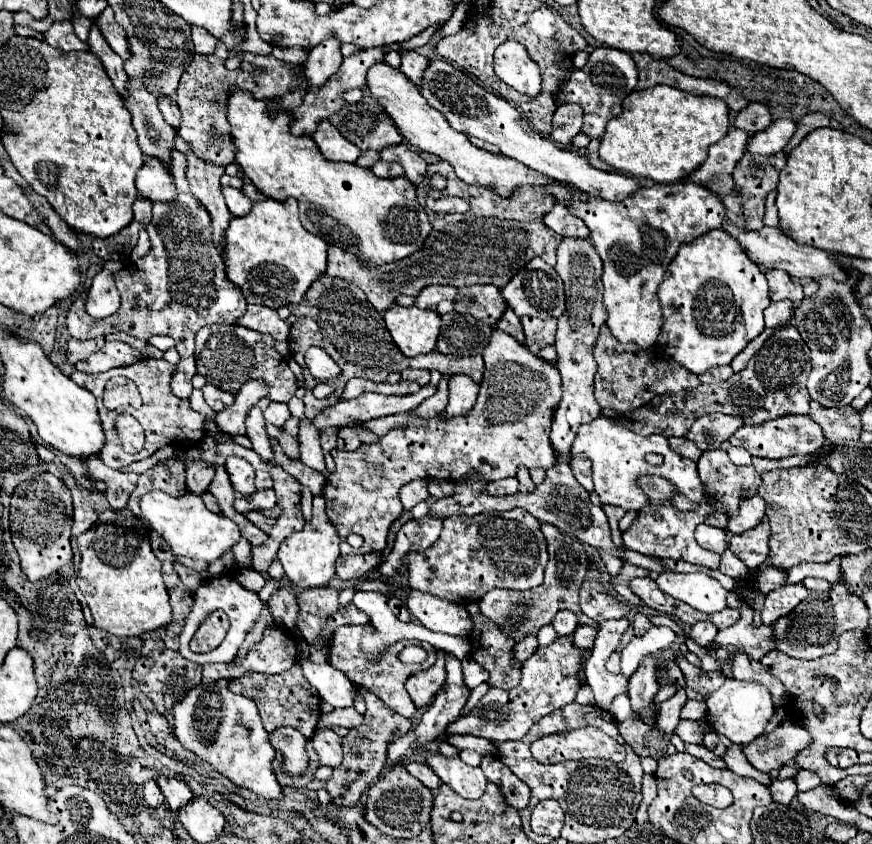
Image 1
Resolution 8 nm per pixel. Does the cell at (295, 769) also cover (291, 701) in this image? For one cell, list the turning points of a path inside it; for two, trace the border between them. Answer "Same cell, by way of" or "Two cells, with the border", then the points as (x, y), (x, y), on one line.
Two cells, with the border (269, 735), (280, 728), (292, 727), (307, 738), (308, 744)

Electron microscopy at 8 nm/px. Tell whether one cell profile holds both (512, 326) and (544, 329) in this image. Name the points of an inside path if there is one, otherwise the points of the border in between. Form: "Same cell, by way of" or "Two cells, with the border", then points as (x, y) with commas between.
Two cells, with the border (520, 317), (520, 322), (522, 323), (526, 339), (525, 345)

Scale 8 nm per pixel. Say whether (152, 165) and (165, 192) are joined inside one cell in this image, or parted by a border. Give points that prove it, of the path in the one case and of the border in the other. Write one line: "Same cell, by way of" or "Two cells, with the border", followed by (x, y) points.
Same cell, by way of (158, 177)

